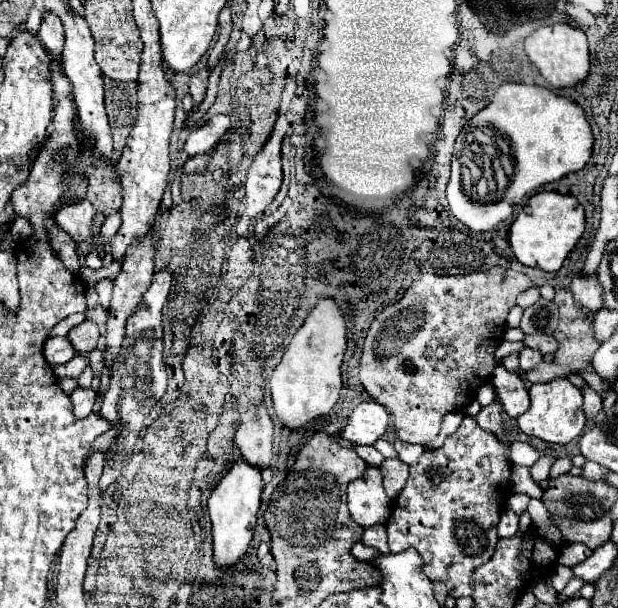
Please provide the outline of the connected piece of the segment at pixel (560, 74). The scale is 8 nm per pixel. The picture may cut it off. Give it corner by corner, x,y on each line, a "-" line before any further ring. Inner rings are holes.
565,23
541,27
525,39
525,53
531,59
531,63
539,69
539,73
547,79
547,83
555,89
575,87
589,77
589,43
587,35
577,27

